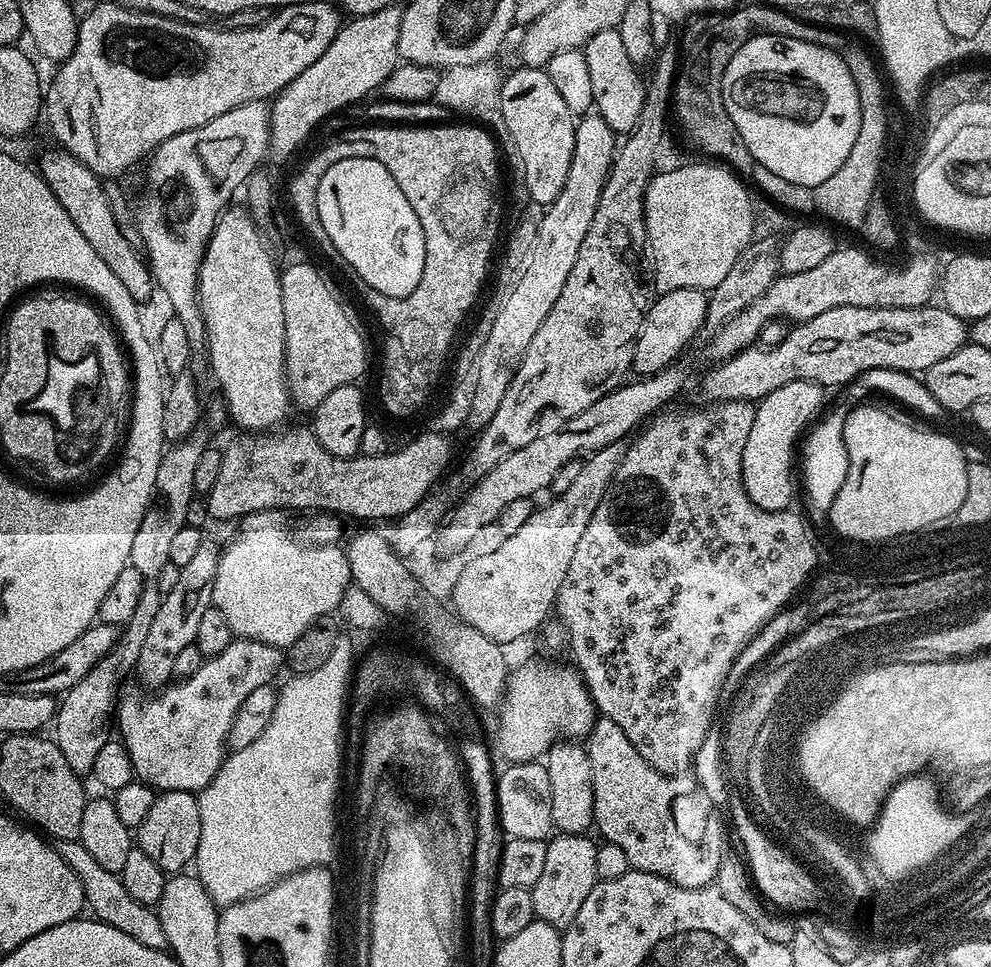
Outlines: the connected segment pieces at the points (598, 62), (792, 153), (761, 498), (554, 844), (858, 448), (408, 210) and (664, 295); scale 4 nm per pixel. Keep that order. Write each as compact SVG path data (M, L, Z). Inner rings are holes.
M607 28L594 34L594 38L590 38L583 49L596 99L595 111L612 127L613 132L617 134L631 132L642 114L644 105L646 80L645 77L640 77L641 69L634 62L630 62L630 54L626 54L622 38L616 28Z
M755 36L746 41L741 48L730 58L726 66L724 76L721 78L721 90L724 95L726 114L730 114L730 122L738 126L738 134L742 142L746 142L750 154L760 163L761 168L778 174L778 178L786 178L786 182L794 182L798 186L806 186L815 190L826 178L834 174L846 162L846 154L854 147L854 142L858 138L858 126L862 122L862 114L858 106L858 90L854 78L850 78L850 70L846 70L846 62L841 53L831 52L828 48L823 48L823 43L806 42L798 38L786 38L785 36Z
M794 381L766 394L756 404L754 426L750 438L746 438L746 450L742 450L742 482L754 506L771 512L783 512L793 507L796 484L798 488L797 477L796 480L792 477L792 459L798 456L796 439L800 440L814 418L821 415L824 394L825 389L814 381Z
M562 832L547 841L546 863L542 865L538 882L534 882L530 890L536 919L563 930L570 926L570 922L574 922L582 902L592 899L598 888L598 844L590 837L579 832Z
M864 402L859 406L853 407L845 420L844 440L845 448L848 451L849 469L846 470L846 480L842 483L835 497L830 500L830 517L832 516L832 528L835 535L842 532L860 535L878 535L901 532L904 534L906 527L915 525L929 524L935 517L949 517L951 511L956 509L957 503L966 498L966 488L968 482L966 470L968 469L969 457L960 456L960 444L956 440L951 440L948 436L943 436L940 432L927 432L924 428L915 428L912 424L907 424L904 420L899 420L896 416L891 416L884 408L875 408L872 402Z
M361 154L358 158L334 162L334 166L322 174L322 182L318 182L316 205L318 218L326 234L330 234L330 242L334 242L340 260L356 271L363 287L378 290L381 297L386 297L405 296L414 290L414 286L418 286L418 278L422 278L422 266L426 262L426 238L422 234L422 222L418 222L418 214L414 214L414 206L406 202L406 194L402 194L394 174L390 174L390 170L386 170L386 166L382 166L375 156Z
M683 288L659 293L657 300L647 305L640 333L632 346L631 371L637 377L653 376L663 368L675 365L680 351L705 327L704 319L708 309L708 292L702 288Z

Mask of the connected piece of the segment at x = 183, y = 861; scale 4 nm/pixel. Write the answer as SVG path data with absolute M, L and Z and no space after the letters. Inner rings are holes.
M174 790L173 792L160 792L155 802L150 806L150 814L142 818L139 828L135 829L134 840L140 849L158 866L165 874L180 874L184 868L193 863L196 851L202 838L202 818L200 817L200 801L191 792Z

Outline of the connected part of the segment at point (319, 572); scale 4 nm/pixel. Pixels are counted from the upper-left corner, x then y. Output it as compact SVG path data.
M283 511L243 517L236 537L229 542L228 549L221 551L212 591L213 605L226 618L233 637L272 644L281 650L295 642L317 615L308 597L312 579L332 580L336 576L337 549L315 548L296 541L288 533L287 518Z

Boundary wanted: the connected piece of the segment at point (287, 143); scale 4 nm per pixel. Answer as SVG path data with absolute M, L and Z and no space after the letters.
M397 3L374 14L351 17L334 42L326 46L326 54L322 54L314 66L306 66L294 82L275 96L268 114L268 147L272 156L290 155L327 116L367 101L375 88L377 91L384 85L400 60L398 30L403 14L404 8Z

